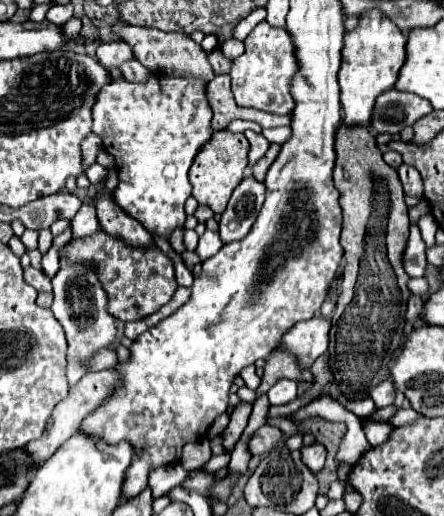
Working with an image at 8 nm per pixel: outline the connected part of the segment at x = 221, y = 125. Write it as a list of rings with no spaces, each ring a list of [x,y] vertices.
[[[218,74],[212,82],[208,82],[206,90],[208,90],[206,98],[212,108],[212,130],[224,130],[228,126],[228,122],[234,118],[258,122],[262,128],[276,128],[276,126],[290,124],[290,114],[276,116],[276,114],[266,114],[266,112],[236,106],[232,92],[230,92],[230,76],[228,74]]]

